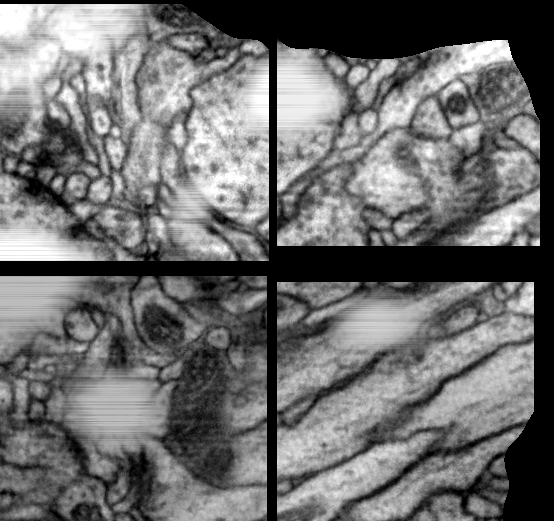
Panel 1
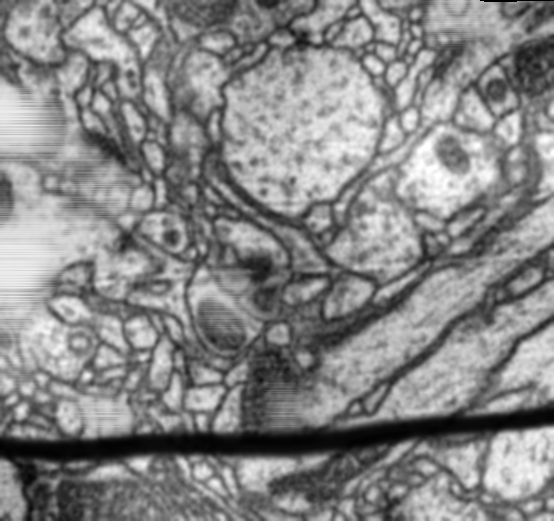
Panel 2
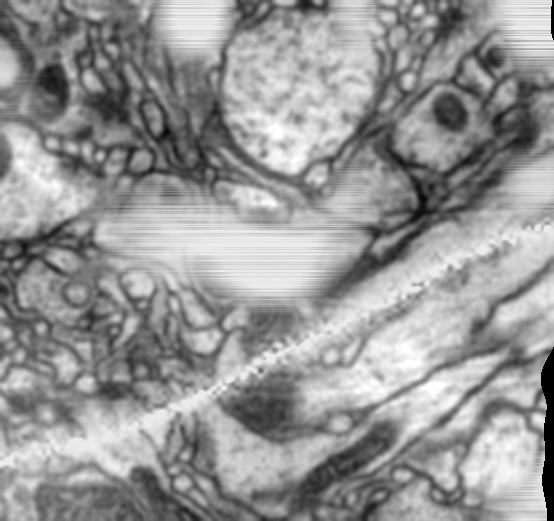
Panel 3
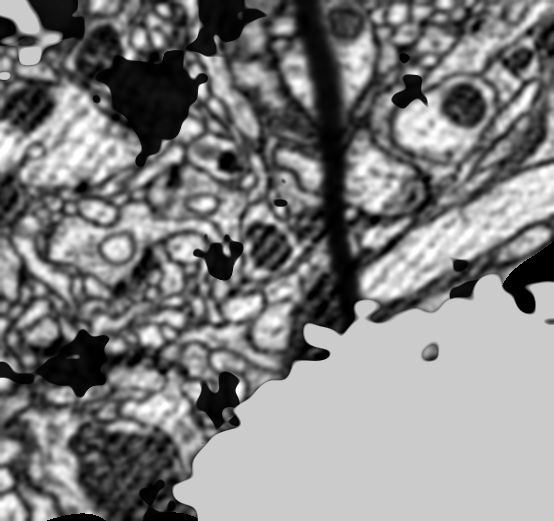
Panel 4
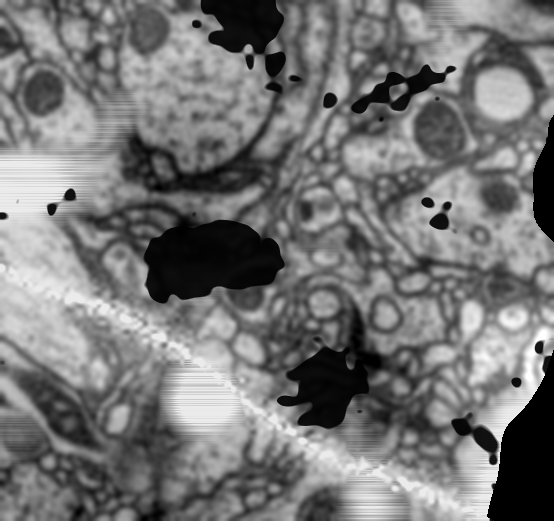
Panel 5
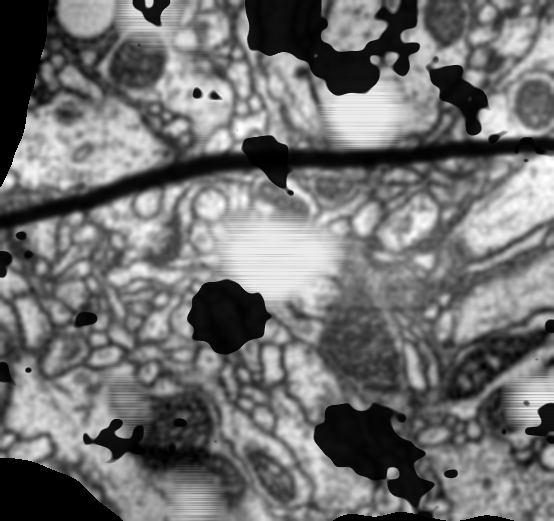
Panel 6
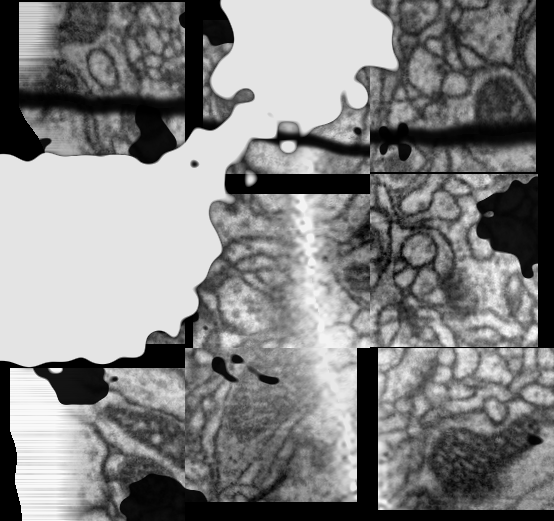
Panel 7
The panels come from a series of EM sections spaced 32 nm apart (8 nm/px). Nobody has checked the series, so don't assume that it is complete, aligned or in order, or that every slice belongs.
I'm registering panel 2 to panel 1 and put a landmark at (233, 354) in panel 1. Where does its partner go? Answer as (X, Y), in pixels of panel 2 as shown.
(296, 351)

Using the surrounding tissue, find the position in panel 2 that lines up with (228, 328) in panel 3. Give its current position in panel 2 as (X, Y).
(231, 384)

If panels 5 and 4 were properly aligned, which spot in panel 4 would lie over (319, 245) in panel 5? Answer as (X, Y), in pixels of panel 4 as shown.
(209, 192)

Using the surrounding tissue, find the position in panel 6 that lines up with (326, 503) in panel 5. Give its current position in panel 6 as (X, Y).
(193, 404)

